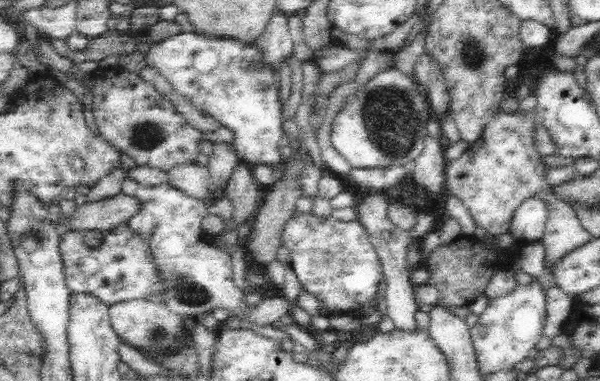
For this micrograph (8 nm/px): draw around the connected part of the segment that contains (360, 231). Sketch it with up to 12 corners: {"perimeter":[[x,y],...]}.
{"perimeter":[[296,213],[281,243],[331,313],[373,299],[382,265],[365,227]]}

